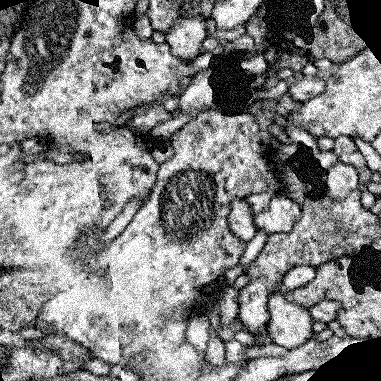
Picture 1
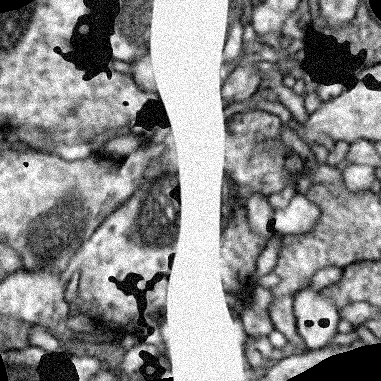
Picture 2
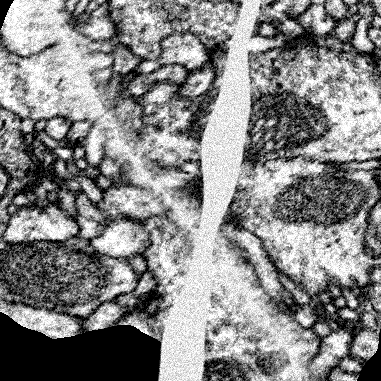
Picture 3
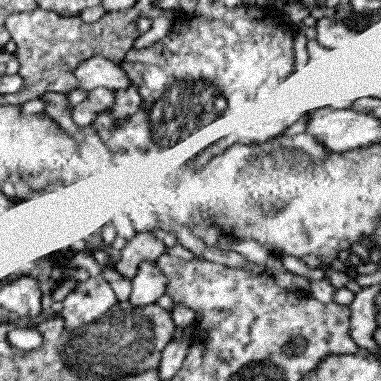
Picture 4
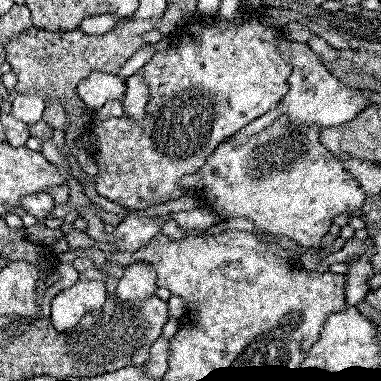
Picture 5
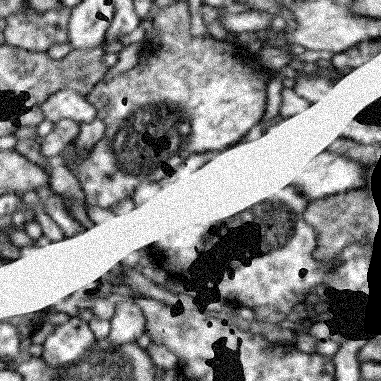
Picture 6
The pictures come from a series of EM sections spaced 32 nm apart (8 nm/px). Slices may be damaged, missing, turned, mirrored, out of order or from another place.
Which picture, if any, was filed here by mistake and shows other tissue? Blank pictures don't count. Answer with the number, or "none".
none

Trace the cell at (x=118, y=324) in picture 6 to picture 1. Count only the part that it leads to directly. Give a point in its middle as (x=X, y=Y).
(x=184, y=36)

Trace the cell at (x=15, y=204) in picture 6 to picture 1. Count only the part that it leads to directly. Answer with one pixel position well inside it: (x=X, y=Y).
(x=285, y=106)

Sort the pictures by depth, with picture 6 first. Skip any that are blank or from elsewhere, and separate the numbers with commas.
6, 4, 3, 2, 5, 1

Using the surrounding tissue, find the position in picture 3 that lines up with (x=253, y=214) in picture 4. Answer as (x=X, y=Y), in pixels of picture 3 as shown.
(x=263, y=215)

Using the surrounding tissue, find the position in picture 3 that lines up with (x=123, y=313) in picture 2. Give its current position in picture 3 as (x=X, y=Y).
(x=377, y=83)

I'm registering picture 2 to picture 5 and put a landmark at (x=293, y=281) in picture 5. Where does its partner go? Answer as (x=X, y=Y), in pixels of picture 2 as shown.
(x=1, y=111)

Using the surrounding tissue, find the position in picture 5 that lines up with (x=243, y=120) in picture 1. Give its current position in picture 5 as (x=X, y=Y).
(x=106, y=190)

